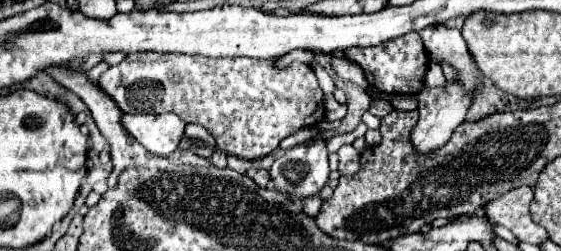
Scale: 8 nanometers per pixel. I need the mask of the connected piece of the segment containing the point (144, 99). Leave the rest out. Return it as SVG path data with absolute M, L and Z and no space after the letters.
M137 53L137 55L127 55L119 65L109 67L107 73L101 75L99 85L101 89L119 105L119 109L123 113L131 113L131 115L143 115L143 113L175 113L179 115L185 123L197 123L203 125L215 139L219 149L223 149L229 155L235 157L243 157L243 159L261 159L265 155L269 155L271 151L275 151L279 147L279 143L293 135L295 131L315 125L317 121L321 121L325 117L325 109L323 109L323 91L317 83L317 77L313 73L313 69L305 63L293 61L289 67L277 67L275 63L279 61L279 57L275 57L275 61L255 61L251 57L199 57L199 55L183 55L183 53Z

